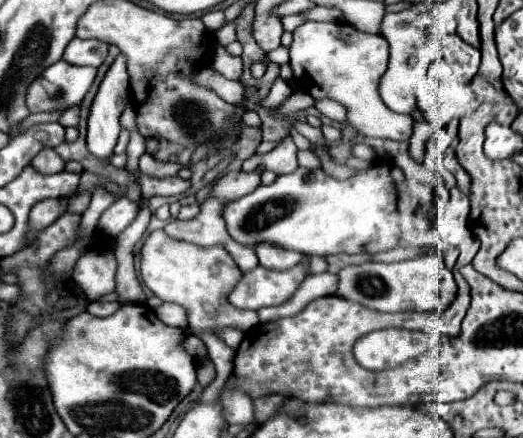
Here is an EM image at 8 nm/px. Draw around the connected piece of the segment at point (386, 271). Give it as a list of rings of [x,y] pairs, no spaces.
[[[424,254],[392,264],[366,262],[360,266],[346,266],[340,270],[338,278],[340,282],[336,296],[360,302],[380,312],[442,312],[454,302],[458,294],[458,284],[438,254]]]

